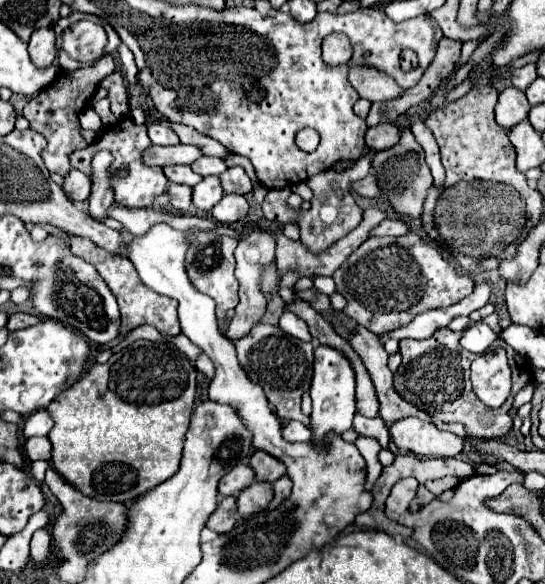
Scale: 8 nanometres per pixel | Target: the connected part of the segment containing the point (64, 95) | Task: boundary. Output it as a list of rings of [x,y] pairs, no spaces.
[[[104,55],[92,67],[76,69],[76,71],[70,71],[70,73],[60,73],[56,83],[52,83],[50,87],[40,91],[34,99],[30,99],[26,103],[22,115],[30,121],[30,127],[34,131],[40,131],[46,137],[46,141],[48,141],[42,159],[44,159],[46,169],[50,173],[58,173],[58,175],[64,177],[70,171],[70,153],[86,147],[86,141],[80,137],[78,113],[88,107],[88,101],[96,93],[98,83],[106,75],[110,75],[114,69],[116,69],[116,65],[114,65],[112,55]]]

